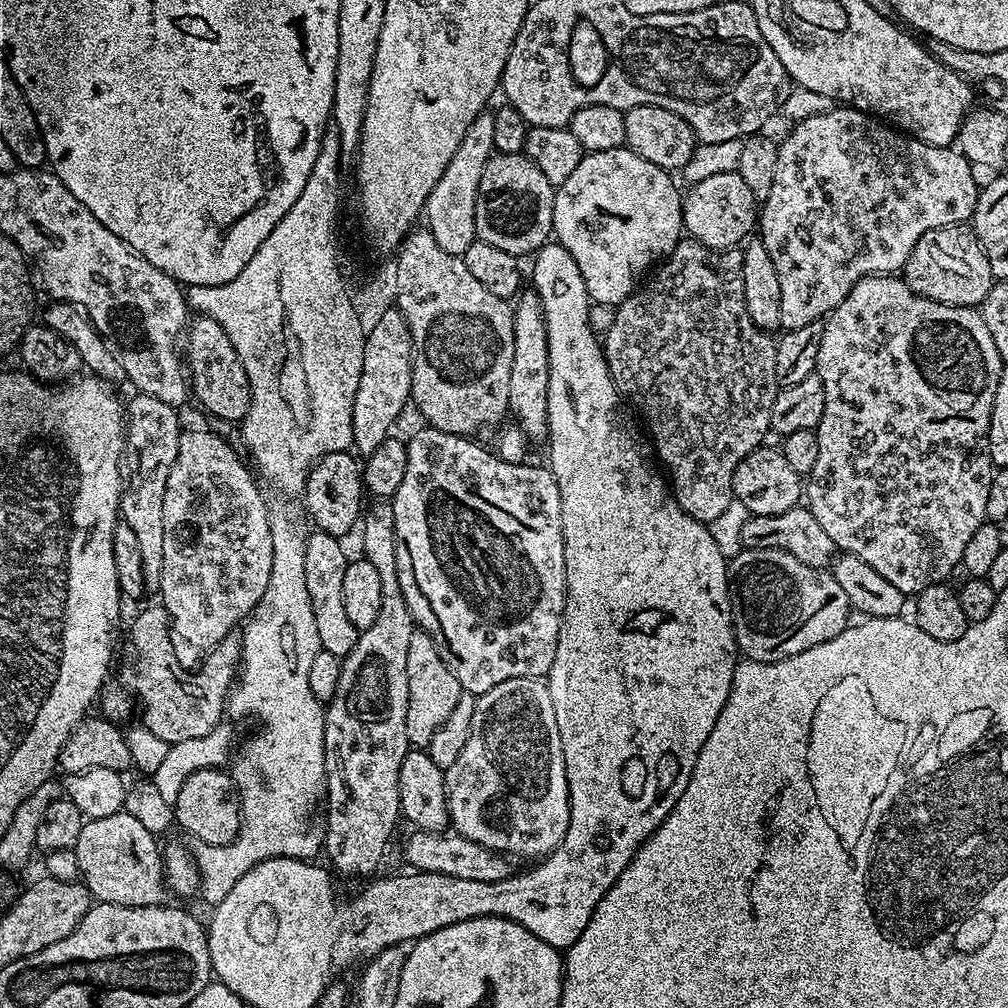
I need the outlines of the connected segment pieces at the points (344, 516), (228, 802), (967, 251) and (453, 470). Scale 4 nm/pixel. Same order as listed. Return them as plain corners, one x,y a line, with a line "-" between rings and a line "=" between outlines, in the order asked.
334,451
326,454
313,464
308,472
307,486
302,493
302,501
317,531
332,535
336,539
357,527
361,519
364,505
362,494
365,495
363,469
359,459
351,451
=
207,768
190,774
182,782
182,790
178,790
178,798
174,802
174,820
184,832
193,836
193,841
222,846
240,832
240,793
231,775
220,768
=
967,223
926,230
926,234
918,238
914,250
910,250
902,278
914,294
959,308
976,308
983,304
994,283
990,262
=
423,426
412,437
407,437
406,443
408,446
408,458
406,460
406,475
402,477
402,486
398,486
396,493
390,497
390,503
394,510
394,530
396,531
396,561
398,562
398,582
402,594
406,598
406,606
410,610
413,621
420,622
423,616
428,616
428,624
426,630
432,635
432,641
438,646
440,655
448,664
448,668
454,674
454,678
458,678
461,689
470,693
474,697
486,694
486,690
494,690
494,686
498,686
498,682
506,682
510,678
544,678
547,677
548,671
552,668
554,662
554,654
558,650
558,634
560,627
564,621
564,543
562,542
562,498
558,490
558,482
554,478
554,474
547,467
535,468
529,462
506,462
495,451
492,452
488,448
483,448
482,445
476,444
475,439
459,436
458,434
450,434
443,432
431,426

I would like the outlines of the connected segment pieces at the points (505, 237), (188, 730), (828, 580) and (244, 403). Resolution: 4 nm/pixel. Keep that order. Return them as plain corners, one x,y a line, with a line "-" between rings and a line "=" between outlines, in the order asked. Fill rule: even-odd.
496,152
482,170
482,182
478,182
476,203
476,235
510,254
521,258
535,253
542,245
549,243
554,214
556,188
546,182
546,174
534,166
534,162
523,152
506,154
=
153,602
133,618
132,629
124,640
124,653
118,656
119,679
138,701
139,711
144,711
144,727
168,745
186,742
186,738
206,738
206,734
221,727
220,719
225,719
228,698
242,667
242,640
236,634
211,649
197,672
184,672
181,676
172,644
168,611
163,604
=
745,548
728,560
728,597
732,607
732,625
737,649
754,662
778,662
799,656
802,650
830,642
849,627
850,609
846,593
833,578
831,571
806,566
794,554
773,548
=
197,315
186,329
186,368
190,373
190,392
209,417
243,421
250,410
252,391
246,378
246,370
234,350
234,342
226,330
209,316

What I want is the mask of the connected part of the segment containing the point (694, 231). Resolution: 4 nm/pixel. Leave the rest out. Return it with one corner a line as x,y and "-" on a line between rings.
736,172
710,174
702,182
691,185
682,196
684,232
708,248
723,250
743,245
758,224
758,201
750,194
746,182

